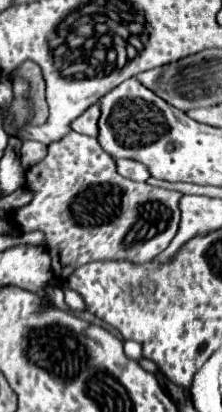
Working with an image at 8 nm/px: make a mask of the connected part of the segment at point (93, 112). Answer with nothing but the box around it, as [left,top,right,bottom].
[72,103,100,137]

